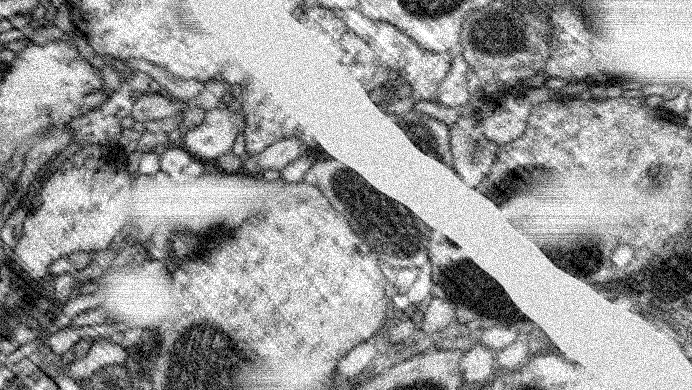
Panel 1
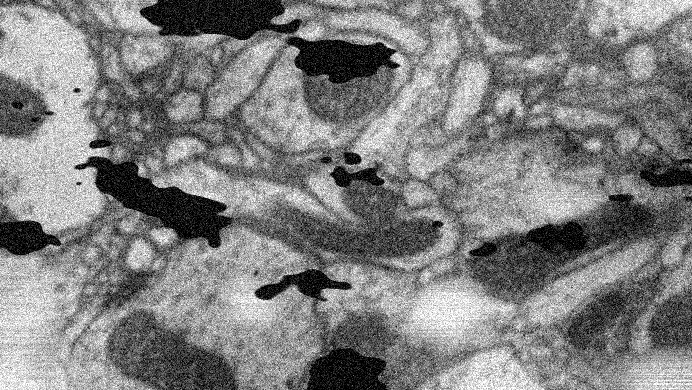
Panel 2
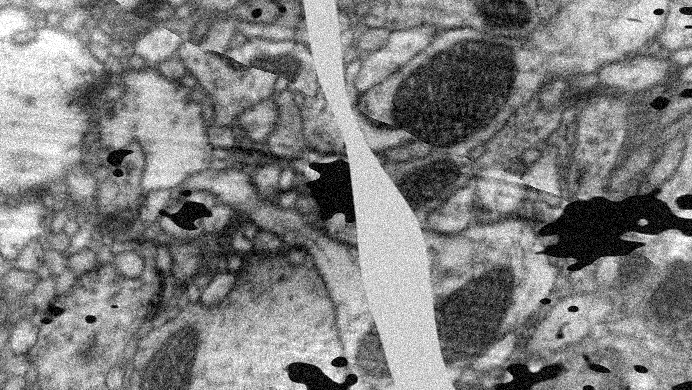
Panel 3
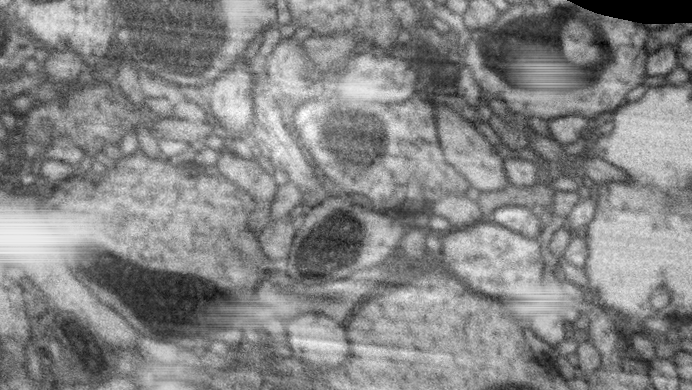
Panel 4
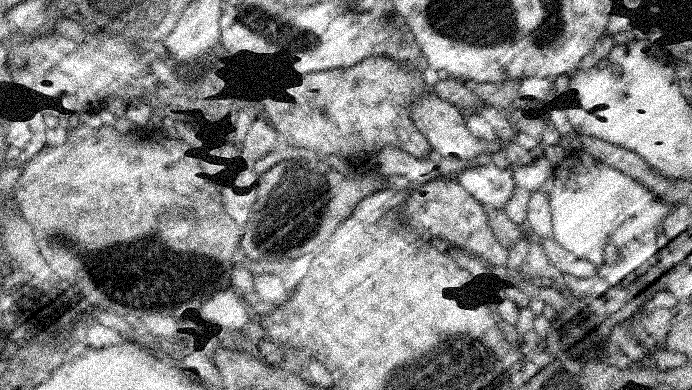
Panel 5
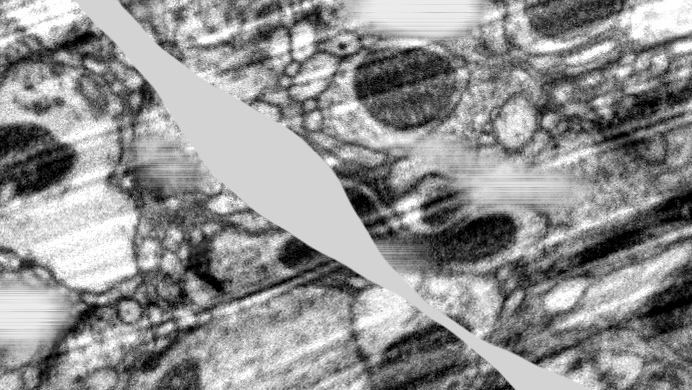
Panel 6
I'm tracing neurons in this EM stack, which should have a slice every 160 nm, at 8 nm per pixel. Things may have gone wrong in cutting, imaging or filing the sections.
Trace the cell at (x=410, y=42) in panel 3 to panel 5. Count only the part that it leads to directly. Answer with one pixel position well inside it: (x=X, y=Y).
(x=445, y=128)

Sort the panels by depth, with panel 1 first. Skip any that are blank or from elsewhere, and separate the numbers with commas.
1, 5, 4, 2, 6, 3

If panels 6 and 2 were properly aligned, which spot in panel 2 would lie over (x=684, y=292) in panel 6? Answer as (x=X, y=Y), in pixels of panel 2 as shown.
(x=606, y=315)

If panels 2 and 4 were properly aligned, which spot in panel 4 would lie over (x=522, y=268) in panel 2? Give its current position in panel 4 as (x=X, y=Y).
(x=159, y=305)

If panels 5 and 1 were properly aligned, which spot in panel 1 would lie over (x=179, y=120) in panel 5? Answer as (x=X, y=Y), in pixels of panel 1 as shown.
(x=545, y=86)

